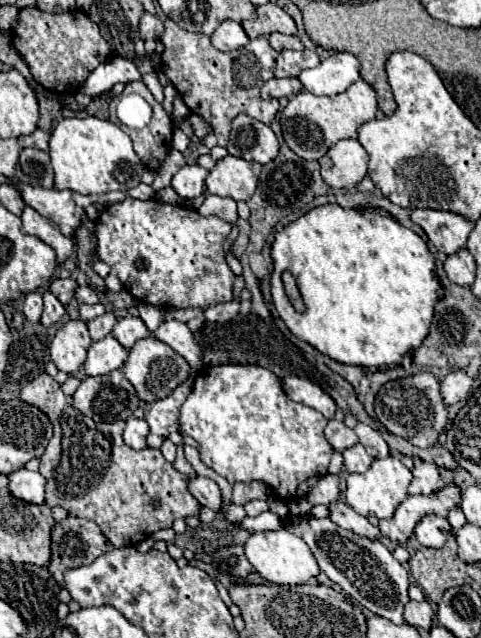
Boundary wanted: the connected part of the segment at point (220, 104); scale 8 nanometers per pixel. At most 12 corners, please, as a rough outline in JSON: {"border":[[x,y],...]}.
{"border":[[166,20],[160,68],[190,112],[228,144],[238,114],[264,124],[260,98],[278,54],[266,36],[220,52]]}

